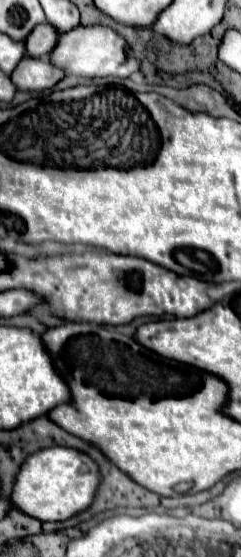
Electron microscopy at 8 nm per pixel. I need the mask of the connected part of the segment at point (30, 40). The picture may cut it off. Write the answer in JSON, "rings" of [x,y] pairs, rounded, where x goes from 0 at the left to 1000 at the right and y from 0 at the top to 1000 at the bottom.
{"rings":[[[170,41],[104,70],[104,99],[137,106],[170,106],[203,99],[228,74],[237,74],[237,56],[220,56],[203,41]]]}

